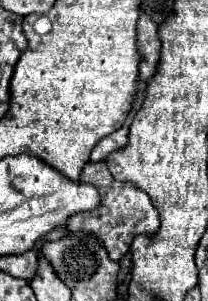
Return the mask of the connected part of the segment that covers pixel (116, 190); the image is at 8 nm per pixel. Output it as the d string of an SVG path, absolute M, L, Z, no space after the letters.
M89 162L83 168L81 180L91 182L99 190L101 204L95 210L79 212L79 214L71 216L67 228L71 232L83 230L83 232L89 232L89 234L95 234L97 238L101 238L111 260L121 260L125 256L125 252L129 252L131 242L137 234L153 234L159 230L159 216L157 216L157 210L153 210L155 206L151 204L149 196L143 190L139 190L137 186L131 186L131 182L117 182L111 176L105 162L97 162L97 164Z

